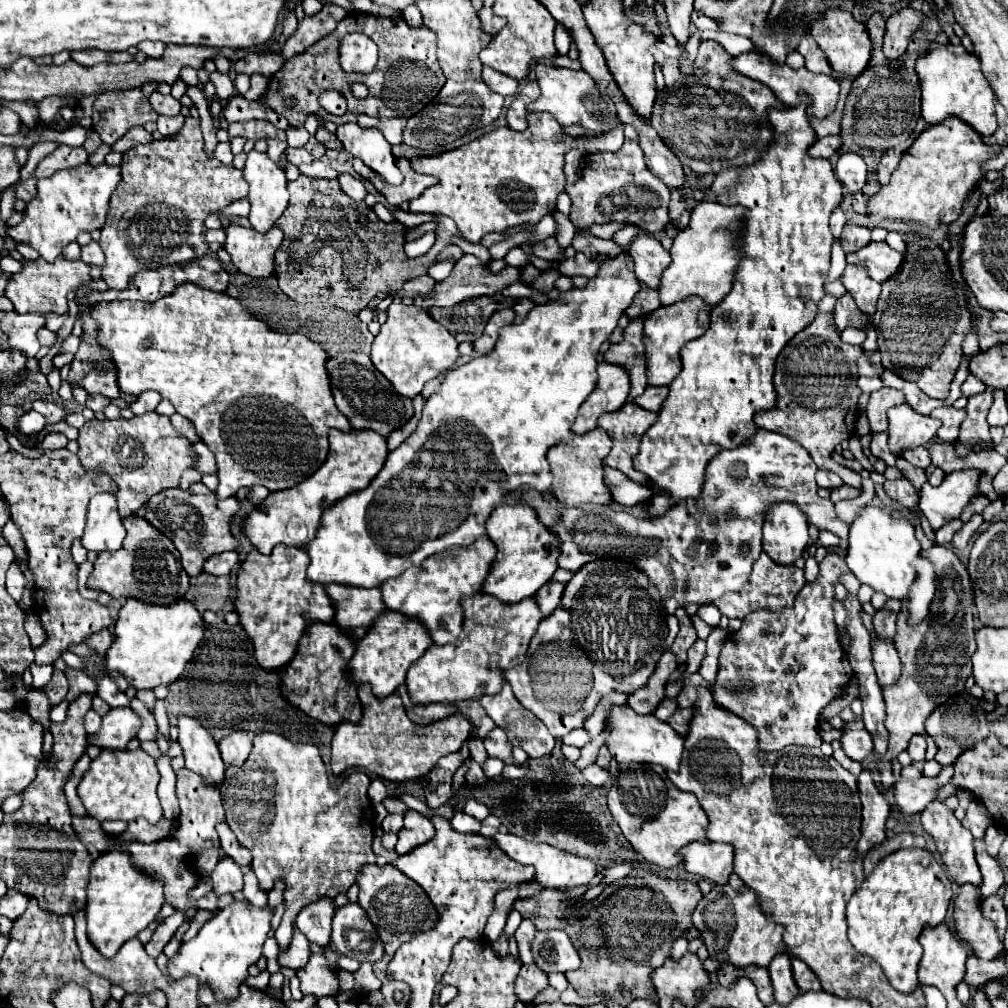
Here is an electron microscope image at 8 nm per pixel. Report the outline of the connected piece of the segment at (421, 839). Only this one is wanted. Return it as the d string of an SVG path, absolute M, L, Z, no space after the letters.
M407 810L405 812L405 826L399 830L399 842L395 846L395 850L399 854L405 854L409 850L413 850L419 844L425 844L433 838L435 828L431 824L431 820L415 810Z

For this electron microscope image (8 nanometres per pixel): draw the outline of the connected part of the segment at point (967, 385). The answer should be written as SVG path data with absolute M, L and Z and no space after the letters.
M969 372L969 376L967 376L967 380L963 382L963 386L961 386L961 390L963 390L963 396L973 396L973 394L977 394L977 392L983 392L985 390L985 384L977 378L977 376L973 376L971 372Z

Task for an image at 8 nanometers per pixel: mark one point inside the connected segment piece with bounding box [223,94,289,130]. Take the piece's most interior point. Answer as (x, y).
(237, 108)

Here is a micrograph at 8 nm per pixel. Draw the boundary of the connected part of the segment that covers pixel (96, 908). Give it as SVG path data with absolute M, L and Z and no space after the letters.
M109 850L101 854L91 866L91 880L87 886L87 936L93 946L107 958L115 956L115 952L131 938L147 928L155 916L159 914L165 892L161 880L145 874L137 866L133 866L129 852Z

